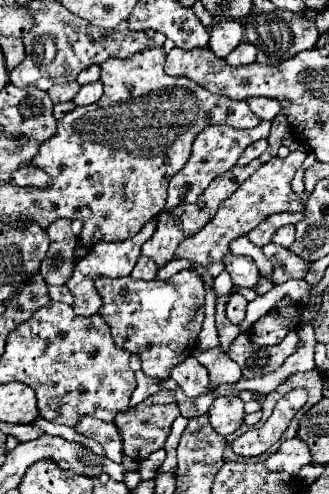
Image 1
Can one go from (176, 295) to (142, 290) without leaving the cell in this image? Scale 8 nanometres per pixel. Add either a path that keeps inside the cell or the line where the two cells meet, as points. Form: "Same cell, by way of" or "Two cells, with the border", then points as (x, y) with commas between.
Same cell, by way of (158, 297)

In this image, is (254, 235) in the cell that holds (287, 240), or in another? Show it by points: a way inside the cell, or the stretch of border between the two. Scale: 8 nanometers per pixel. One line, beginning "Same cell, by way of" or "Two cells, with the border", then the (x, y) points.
Two cells, with the border (271, 242), (274, 233), (276, 233), (276, 231), (280, 229), (280, 227), (289, 224), (294, 224), (295, 226)

